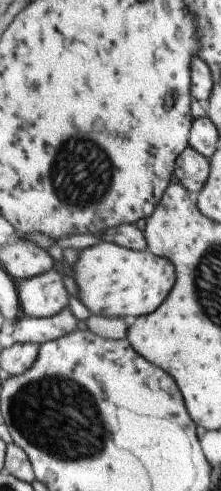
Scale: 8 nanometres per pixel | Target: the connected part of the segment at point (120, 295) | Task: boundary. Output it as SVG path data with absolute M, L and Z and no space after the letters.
M104 241L98 245L88 247L79 252L79 258L73 265L73 279L75 280L79 300L87 307L90 315L106 315L106 317L132 317L154 313L171 295L177 281L176 267L172 259L154 255L152 251L137 251L114 242Z

